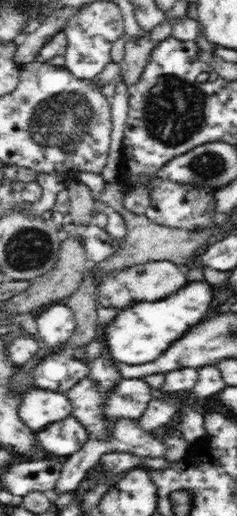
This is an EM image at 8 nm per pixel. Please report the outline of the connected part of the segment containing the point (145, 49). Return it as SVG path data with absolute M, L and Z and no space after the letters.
M149 37L134 40L127 39L124 57L119 62L120 76L127 87L135 85L140 79L148 63L148 57L157 45L158 43L150 40Z

